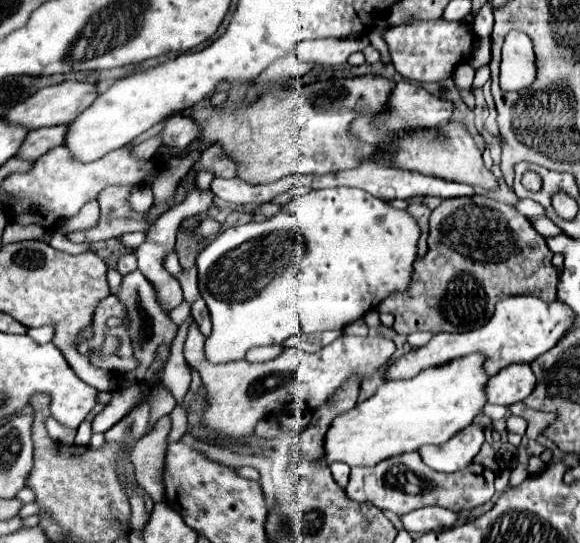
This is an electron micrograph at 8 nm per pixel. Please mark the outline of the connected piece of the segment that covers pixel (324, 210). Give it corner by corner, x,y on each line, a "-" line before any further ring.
336,187
336,189
320,189
320,191
310,191
306,195
296,197
288,205
282,207
280,213
274,217
262,221
262,223
246,223
240,227
230,227
222,233
218,233
208,247
198,255
196,265
198,265
198,287
202,293
202,299
206,301
210,313
214,313
214,329
210,337
206,337
204,345
204,357
208,363
228,363
228,361
240,361
244,359
246,351
250,347
258,345
274,345
274,343
286,343
288,337
298,335
298,333
316,333
316,331
334,331
334,329
344,329
346,325
354,323
356,319
364,317
370,309
376,309
378,303
388,297
394,291
402,291
408,287
408,279
412,273
412,263
416,259
416,243
420,237
418,223
406,213
388,207
384,201
372,197
370,193
364,193
362,189
352,189
352,187

